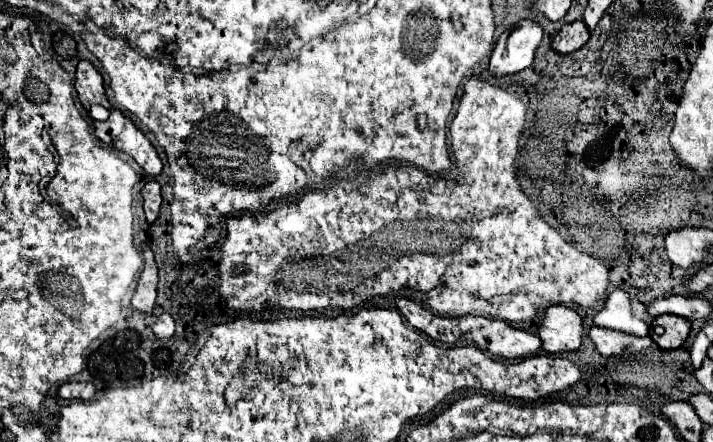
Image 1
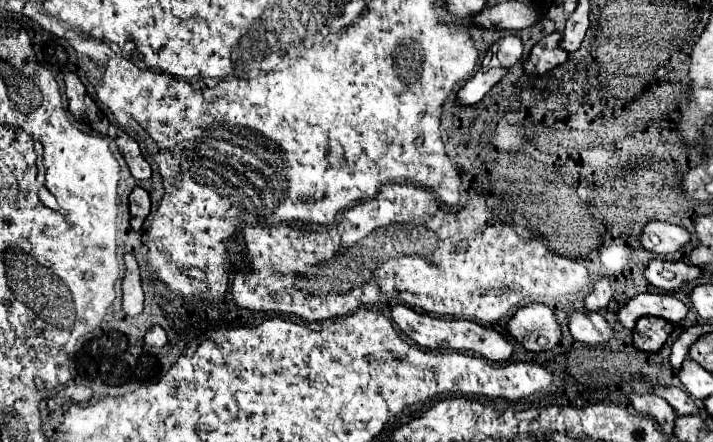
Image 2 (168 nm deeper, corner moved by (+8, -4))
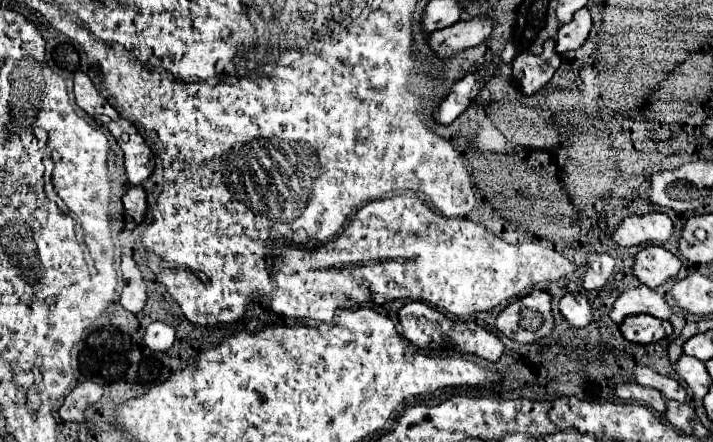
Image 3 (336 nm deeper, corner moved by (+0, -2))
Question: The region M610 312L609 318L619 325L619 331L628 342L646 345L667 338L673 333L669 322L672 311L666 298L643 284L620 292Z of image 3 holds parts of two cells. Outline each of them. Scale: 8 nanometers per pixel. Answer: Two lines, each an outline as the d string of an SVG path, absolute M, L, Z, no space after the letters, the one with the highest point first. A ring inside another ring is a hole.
M643 284L620 292L610 312L609 318L618 325L623 322L626 316L634 314L648 314L648 316L655 316L661 320L669 320L672 316L666 298Z
M634 314L626 316L619 324L619 331L628 342L646 345L672 335L673 328L669 320L648 314Z

